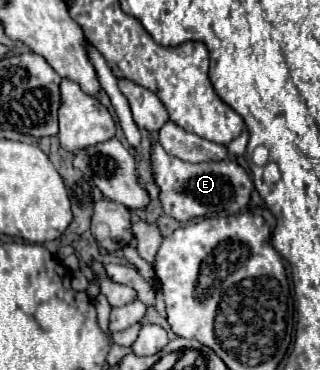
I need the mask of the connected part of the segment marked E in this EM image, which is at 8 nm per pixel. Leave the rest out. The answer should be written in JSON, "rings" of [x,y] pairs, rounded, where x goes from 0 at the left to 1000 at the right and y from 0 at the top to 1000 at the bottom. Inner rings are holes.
{"rings":[[[500,384],[475,389],[469,432],[475,432],[481,492],[500,508],[506,568],[563,600],[588,600],[594,589],[619,589],[638,578],[706,578],[706,573],[731,578],[750,562],[763,562],[781,541],[794,497],[775,465],[731,432],[700,427],[669,438],[600,443],[519,416]]]}

